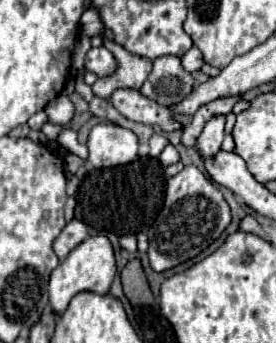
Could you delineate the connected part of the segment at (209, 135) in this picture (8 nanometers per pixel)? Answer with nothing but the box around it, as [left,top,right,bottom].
[197,114,225,156]

